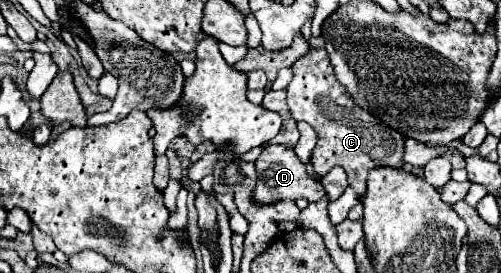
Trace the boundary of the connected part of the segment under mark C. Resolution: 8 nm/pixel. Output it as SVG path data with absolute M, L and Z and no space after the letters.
M309 49L307 55L293 63L293 79L287 85L287 105L295 121L307 121L317 131L317 145L311 163L319 177L327 175L335 165L343 167L349 185L363 195L367 191L367 175L373 167L403 167L403 135L387 127L371 113L363 111L343 89L333 73L333 65L325 49Z

